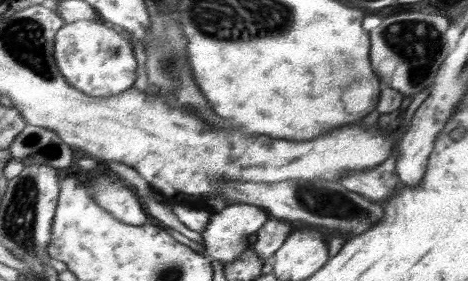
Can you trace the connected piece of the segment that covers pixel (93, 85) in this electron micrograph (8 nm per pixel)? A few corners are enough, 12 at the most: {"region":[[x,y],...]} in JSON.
{"region":[[102,20],[65,23],[55,62],[92,97],[138,76],[133,46]]}

